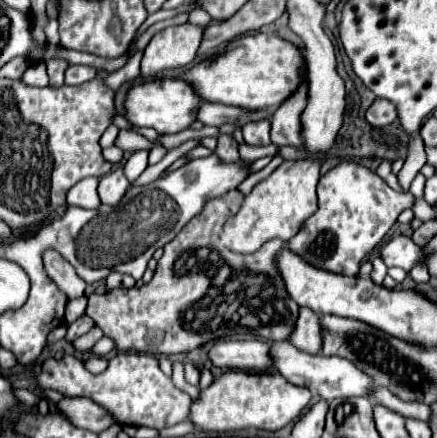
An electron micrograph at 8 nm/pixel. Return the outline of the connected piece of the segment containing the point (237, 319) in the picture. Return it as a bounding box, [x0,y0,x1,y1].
[85,189,299,355]

